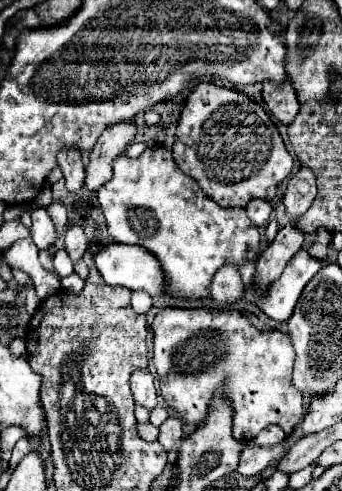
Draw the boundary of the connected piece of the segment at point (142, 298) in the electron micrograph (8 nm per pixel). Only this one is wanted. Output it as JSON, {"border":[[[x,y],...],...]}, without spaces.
{"border":[[[132,292],[132,308],[146,314],[152,308],[152,298],[146,292]]]}

